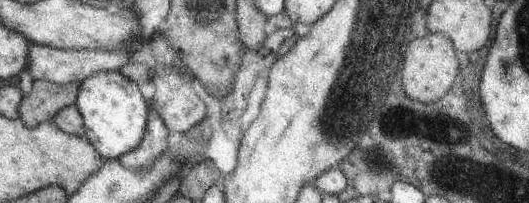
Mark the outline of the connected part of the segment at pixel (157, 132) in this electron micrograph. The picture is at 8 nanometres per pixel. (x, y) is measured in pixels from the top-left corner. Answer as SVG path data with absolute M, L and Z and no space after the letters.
M146 104L146 126L139 144L136 144L132 150L124 152L117 161L122 168L128 170L148 168L156 160L156 156L160 156L166 150L171 138L172 135L164 123L150 112L150 104Z

